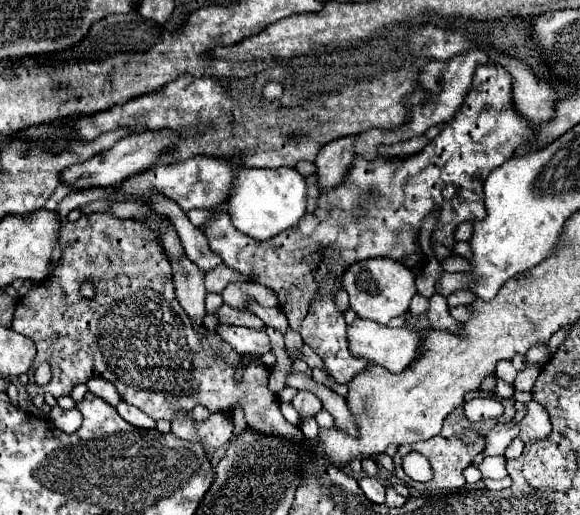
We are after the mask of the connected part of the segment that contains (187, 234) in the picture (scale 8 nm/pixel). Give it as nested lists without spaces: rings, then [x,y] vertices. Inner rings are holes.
[[[156,191],[150,197],[152,197],[152,209],[156,213],[160,213],[160,215],[166,215],[174,223],[186,257],[190,257],[192,263],[196,263],[202,273],[208,273],[210,269],[214,269],[214,267],[218,267],[222,263],[218,253],[214,253],[208,247],[206,235],[188,221],[186,213],[174,201],[166,199],[164,195],[160,195]]]

